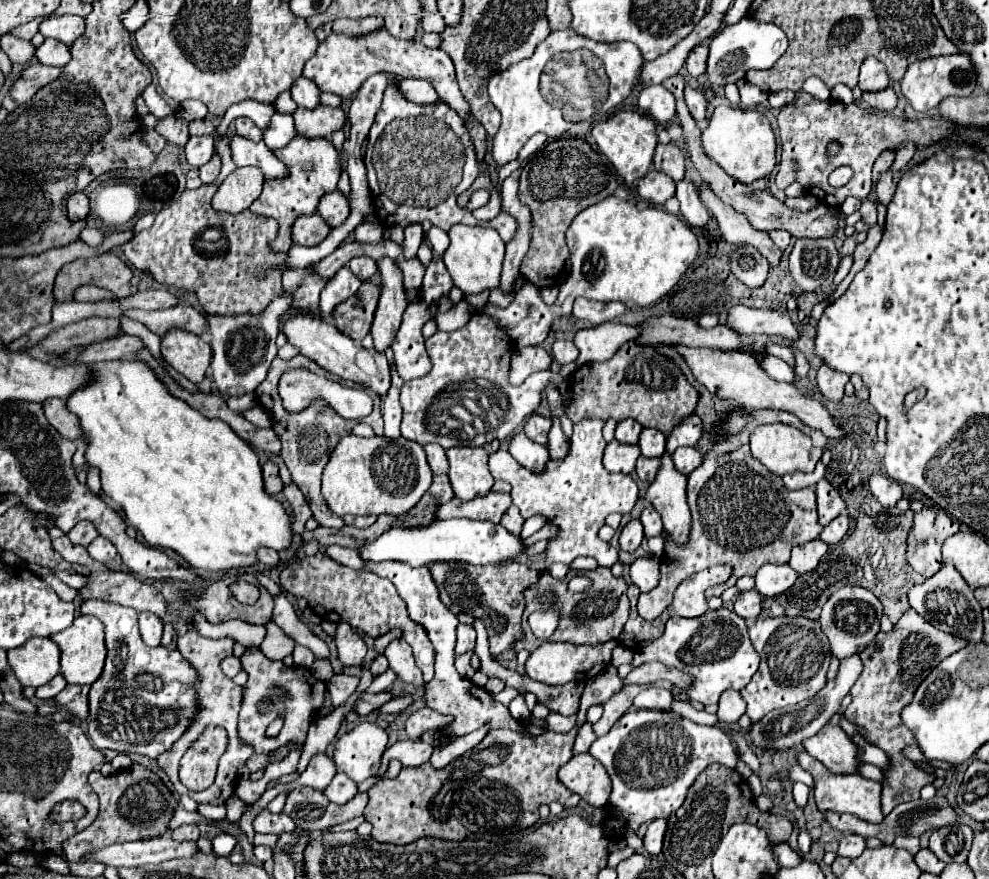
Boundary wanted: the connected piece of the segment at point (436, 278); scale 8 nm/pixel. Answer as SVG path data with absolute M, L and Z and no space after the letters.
M438 259L438 261L432 261L424 273L424 281L422 281L422 301L432 305L436 303L438 299L446 297L452 289L452 279L444 267L444 263Z

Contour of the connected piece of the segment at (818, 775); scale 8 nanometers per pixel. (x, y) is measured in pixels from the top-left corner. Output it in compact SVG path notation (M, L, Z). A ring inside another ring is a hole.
M800 753L798 763L802 769L810 771L810 775L814 777L814 799L816 799L816 805L820 811L830 809L830 811L838 811L838 813L852 813L864 821L882 823L884 813L882 813L882 805L880 805L880 793L882 793L880 783L864 779L862 775L834 775L822 763L818 763L818 759L810 757L808 753Z

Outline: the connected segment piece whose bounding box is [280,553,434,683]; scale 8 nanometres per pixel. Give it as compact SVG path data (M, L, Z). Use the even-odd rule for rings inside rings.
M316 553L312 557L306 557L298 563L290 563L280 573L280 585L294 597L304 597L312 611L332 623L346 621L356 631L366 633L370 637L378 637L386 631L400 629L402 639L414 649L416 665L422 669L423 679L428 683L434 677L434 649L426 635L426 631L420 627L420 623L414 623L406 611L406 603L394 591L394 585L388 579L380 579L378 575L370 571L356 571L350 567L344 567L342 563L332 561L324 553Z

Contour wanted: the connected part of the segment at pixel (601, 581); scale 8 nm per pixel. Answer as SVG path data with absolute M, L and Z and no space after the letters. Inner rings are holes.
M598 567L594 571L586 571L584 575L588 575L592 579L592 587L590 591L584 591L584 593L572 593L566 589L566 579L572 577L574 571L570 571L564 579L556 579L552 577L548 571L544 571L540 575L540 579L528 587L528 593L526 597L530 599L536 599L538 593L542 591L554 591L558 595L558 603L552 605L550 609L552 611L558 611L560 613L560 619L558 619L558 627L556 631L552 633L550 639L538 639L532 635L532 629L528 627L526 619L522 621L522 631L524 631L524 639L520 639L518 643L514 643L510 649L512 651L520 651L520 649L528 649L528 651L534 651L536 647L540 647L544 641L568 641L568 643L574 643L574 645L602 645L602 643L608 643L610 639L618 639L626 619L628 619L628 613L630 613L630 603L628 603L628 597L626 597L626 581L620 577L612 577L610 569L606 567Z

